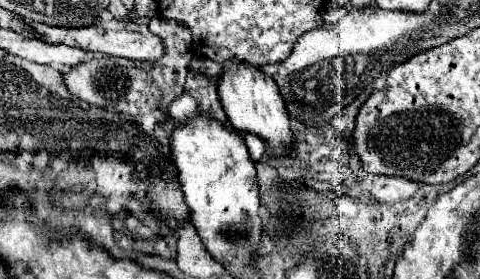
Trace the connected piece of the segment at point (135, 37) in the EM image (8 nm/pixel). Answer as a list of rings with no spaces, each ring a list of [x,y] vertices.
[[[29,21],[31,25],[33,25],[33,29],[35,31],[39,31],[41,35],[43,35],[43,39],[47,41],[47,43],[63,43],[63,45],[69,45],[69,47],[81,47],[81,49],[89,49],[89,51],[101,51],[101,53],[107,53],[107,55],[113,55],[113,57],[127,57],[127,59],[161,59],[163,57],[163,51],[165,51],[165,47],[163,47],[163,41],[155,35],[155,33],[151,33],[149,31],[149,27],[147,25],[139,25],[139,23],[121,23],[121,21],[97,21],[95,25],[91,25],[91,27],[81,27],[81,29],[63,29],[63,27],[49,27],[49,25],[43,25],[43,23],[33,23],[33,21]]]

